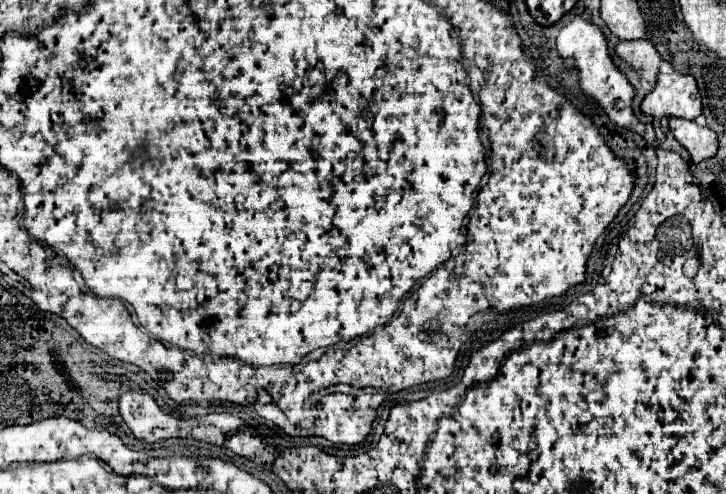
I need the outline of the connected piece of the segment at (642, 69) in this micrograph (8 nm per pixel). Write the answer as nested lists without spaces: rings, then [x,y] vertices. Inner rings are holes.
[[[630,40],[630,42],[620,42],[616,46],[616,54],[628,62],[638,74],[646,76],[650,84],[656,84],[658,68],[662,64],[662,58],[656,54],[654,46],[650,40]]]

